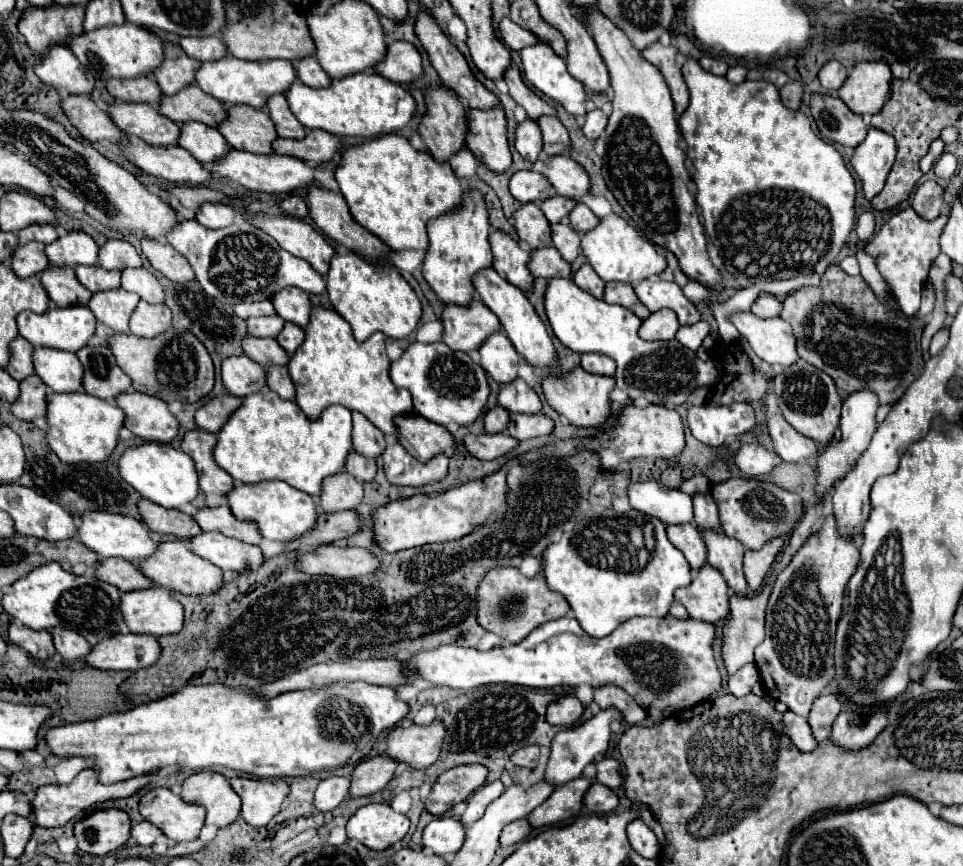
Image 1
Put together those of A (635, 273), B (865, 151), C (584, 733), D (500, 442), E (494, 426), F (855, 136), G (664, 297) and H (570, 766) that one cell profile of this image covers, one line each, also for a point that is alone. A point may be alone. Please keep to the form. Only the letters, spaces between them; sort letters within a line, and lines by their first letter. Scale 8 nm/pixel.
A
B
C H
D
E
F
G

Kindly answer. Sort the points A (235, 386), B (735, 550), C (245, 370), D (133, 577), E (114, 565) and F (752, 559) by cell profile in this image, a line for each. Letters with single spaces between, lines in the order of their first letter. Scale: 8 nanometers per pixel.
A C
B
D E
F

